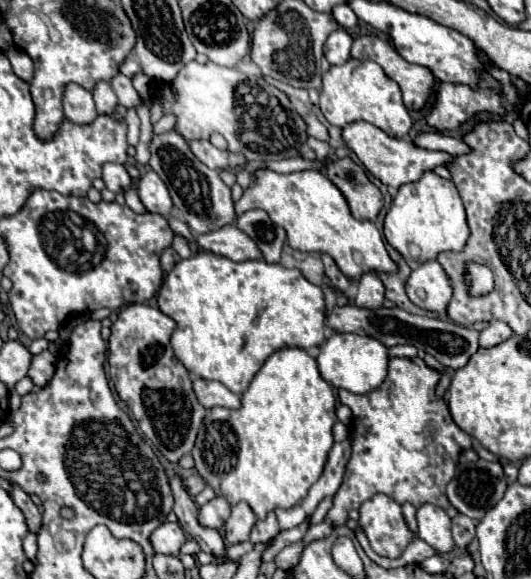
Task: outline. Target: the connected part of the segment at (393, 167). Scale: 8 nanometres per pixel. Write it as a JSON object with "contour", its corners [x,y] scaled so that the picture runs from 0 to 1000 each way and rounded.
{"contour":[[[661,212],[646,223],[646,240],[669,261],[676,278],[721,316],[733,323],[755,323],[759,316],[782,316],[793,309],[797,299],[815,295],[827,285],[853,282],[853,268],[834,261],[808,261],[782,250],[774,240],[740,240],[718,223],[702,219],[699,212]]]}

